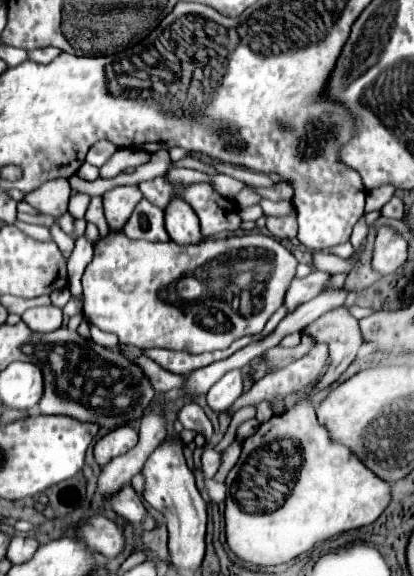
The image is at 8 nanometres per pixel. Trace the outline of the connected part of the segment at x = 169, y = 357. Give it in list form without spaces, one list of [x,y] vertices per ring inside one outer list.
[[[281,306],[271,318],[269,322],[265,324],[265,328],[257,334],[249,334],[245,338],[239,338],[237,342],[233,342],[229,348],[225,350],[217,350],[217,352],[205,352],[205,354],[189,354],[189,352],[173,352],[173,350],[145,350],[145,356],[153,358],[159,366],[163,366],[165,370],[169,372],[175,372],[175,374],[189,374],[193,370],[199,370],[199,368],[205,368],[217,360],[223,360],[223,358],[229,358],[231,354],[235,354],[237,350],[241,350],[243,346],[255,342],[255,340],[261,340],[265,338],[267,334],[271,334],[275,330],[275,326],[279,324],[279,320],[285,316],[285,308]]]

